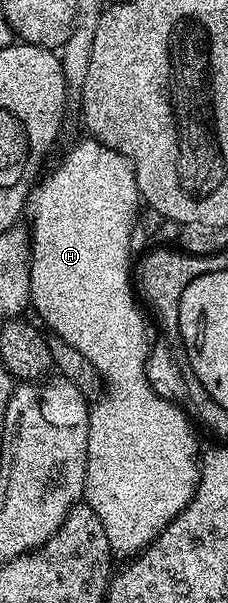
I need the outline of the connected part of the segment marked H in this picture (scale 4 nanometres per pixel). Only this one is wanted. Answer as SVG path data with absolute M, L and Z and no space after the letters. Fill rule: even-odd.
M85 138L43 180L31 193L31 208L34 208L29 258L31 308L41 315L40 323L46 329L49 327L52 335L65 340L83 354L100 377L100 383L105 383L105 393L98 398L97 405L94 403L89 409L84 503L89 505L100 523L105 520L166 520L170 524L189 505L197 489L199 440L196 435L185 436L185 428L191 423L189 417L177 405L155 392L145 376L145 362L151 355L151 336L145 333L142 309L135 299L135 288L131 283L131 260L129 264L129 235L134 235L135 217L139 212L136 173L121 153L97 140ZM171 422L175 436L147 434L149 430L155 430L155 426L165 428L171 426Z

